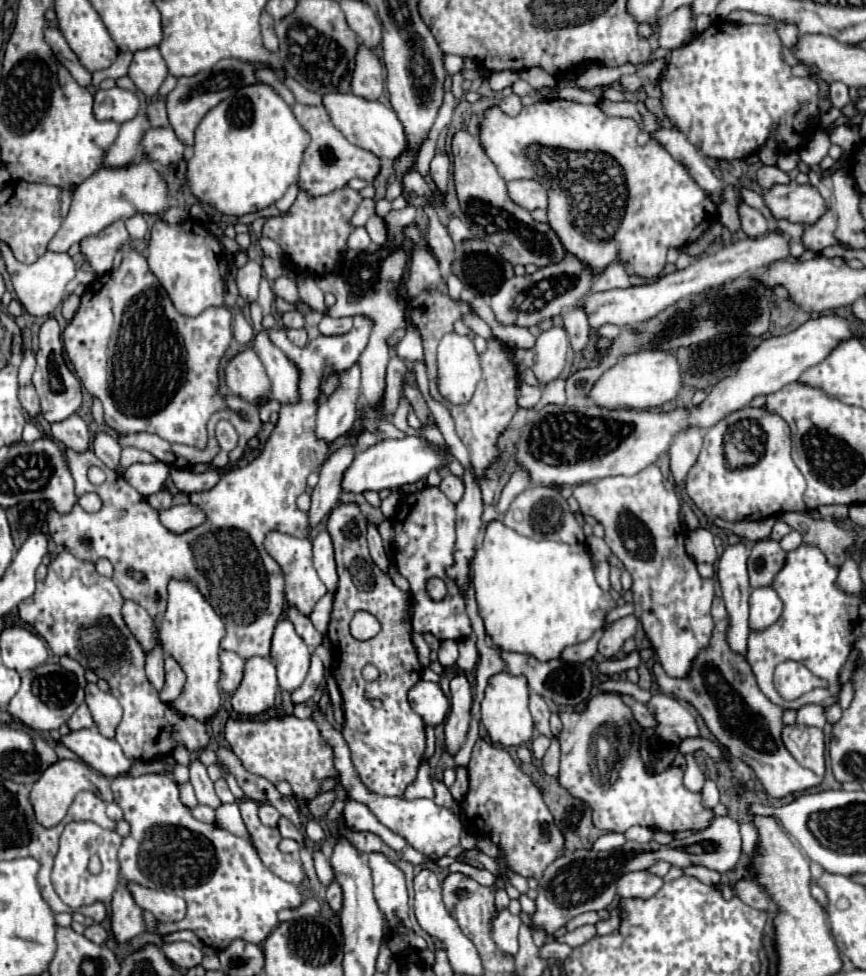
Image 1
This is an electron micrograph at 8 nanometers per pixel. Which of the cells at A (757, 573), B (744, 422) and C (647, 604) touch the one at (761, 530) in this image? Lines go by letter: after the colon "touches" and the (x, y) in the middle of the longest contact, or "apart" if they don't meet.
A: touches (760, 539)
B: touches (745, 519)
C: apart

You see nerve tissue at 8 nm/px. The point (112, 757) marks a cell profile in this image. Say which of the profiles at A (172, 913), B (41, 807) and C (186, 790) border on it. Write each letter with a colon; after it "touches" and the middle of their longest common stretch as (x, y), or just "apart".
A: apart
B: touches (97, 770)
C: apart

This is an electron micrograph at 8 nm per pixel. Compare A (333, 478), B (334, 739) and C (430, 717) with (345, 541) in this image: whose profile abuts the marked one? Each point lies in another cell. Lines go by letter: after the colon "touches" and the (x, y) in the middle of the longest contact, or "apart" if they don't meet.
A: touches (331, 510)
B: touches (357, 772)
C: touches (411, 706)

